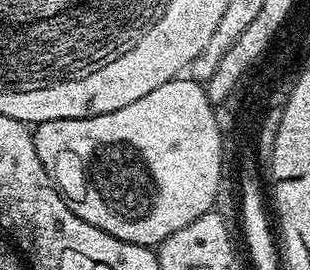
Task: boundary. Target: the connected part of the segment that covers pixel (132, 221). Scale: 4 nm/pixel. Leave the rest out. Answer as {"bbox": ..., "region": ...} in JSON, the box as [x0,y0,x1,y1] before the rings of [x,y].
{"bbox":[32,76,224,248],"region":[[[179,76],[160,84],[160,88],[152,88],[148,96],[125,108],[116,108],[116,112],[37,123],[32,130],[36,156],[40,156],[40,164],[44,164],[58,193],[80,220],[125,242],[154,248],[197,217],[215,209],[224,183],[223,137],[216,124],[215,111],[208,104],[203,83]]]}

